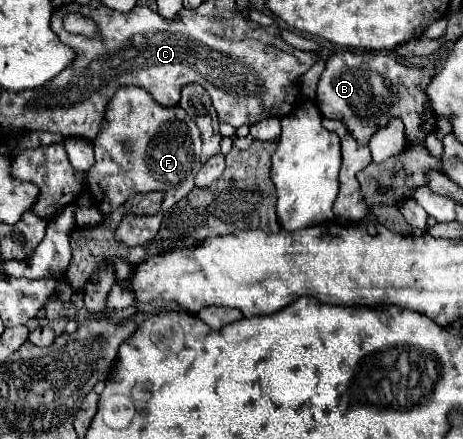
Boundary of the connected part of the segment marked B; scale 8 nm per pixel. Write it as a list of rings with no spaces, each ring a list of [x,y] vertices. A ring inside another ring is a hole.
[[[336,52],[328,58],[326,68],[320,76],[318,82],[318,108],[326,118],[336,118],[344,122],[348,132],[358,140],[358,144],[368,144],[372,134],[378,128],[384,128],[392,118],[400,118],[404,124],[404,136],[408,146],[424,146],[426,136],[434,132],[436,128],[436,116],[430,106],[426,86],[434,78],[436,70],[434,68],[408,68],[400,64],[396,58],[386,56],[386,54],[352,54],[352,52]]]

